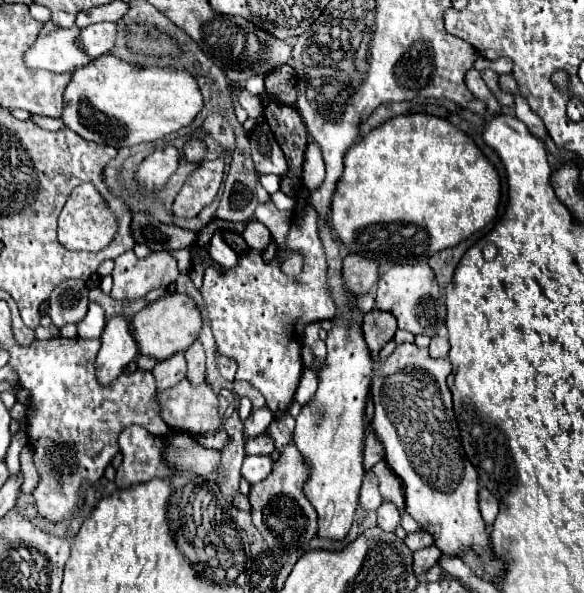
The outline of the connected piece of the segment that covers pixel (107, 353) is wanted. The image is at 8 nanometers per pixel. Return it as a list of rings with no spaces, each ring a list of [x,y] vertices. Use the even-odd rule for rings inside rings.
[[[124,316],[110,318],[100,342],[102,346],[96,358],[96,378],[102,386],[110,386],[124,374],[124,368],[138,354],[138,346],[130,336],[130,320]]]

